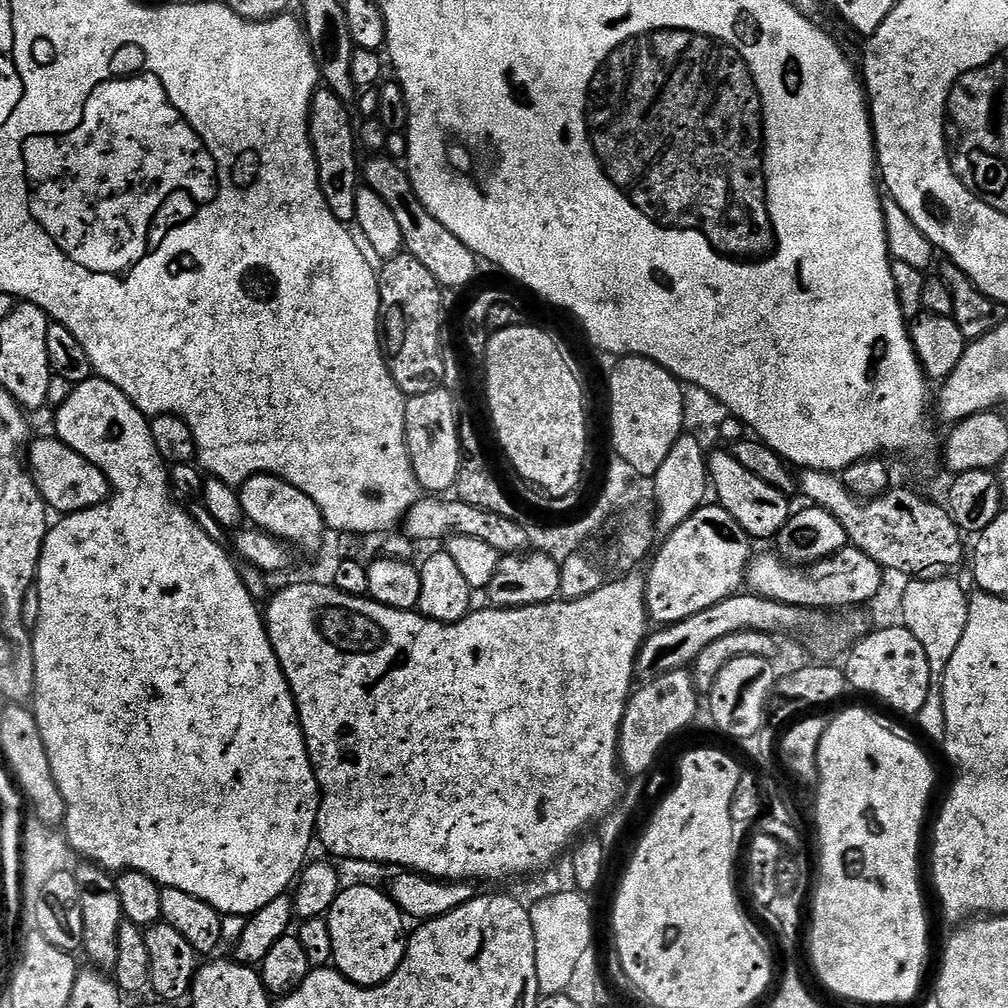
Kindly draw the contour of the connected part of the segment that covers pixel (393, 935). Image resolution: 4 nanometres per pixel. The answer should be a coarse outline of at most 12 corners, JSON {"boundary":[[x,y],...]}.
{"boundary":[[341,887],[332,964],[373,988],[398,970],[406,917],[383,887]]}

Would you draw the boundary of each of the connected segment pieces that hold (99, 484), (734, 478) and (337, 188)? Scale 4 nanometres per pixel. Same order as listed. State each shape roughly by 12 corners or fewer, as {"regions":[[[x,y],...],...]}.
{"regions":[[[49,436],[27,467],[49,509],[81,512],[108,499],[106,474]],[[709,451],[710,488],[753,541],[771,541],[794,511],[789,493]],[[324,86],[308,137],[322,198],[351,225],[362,160],[349,105]]]}

